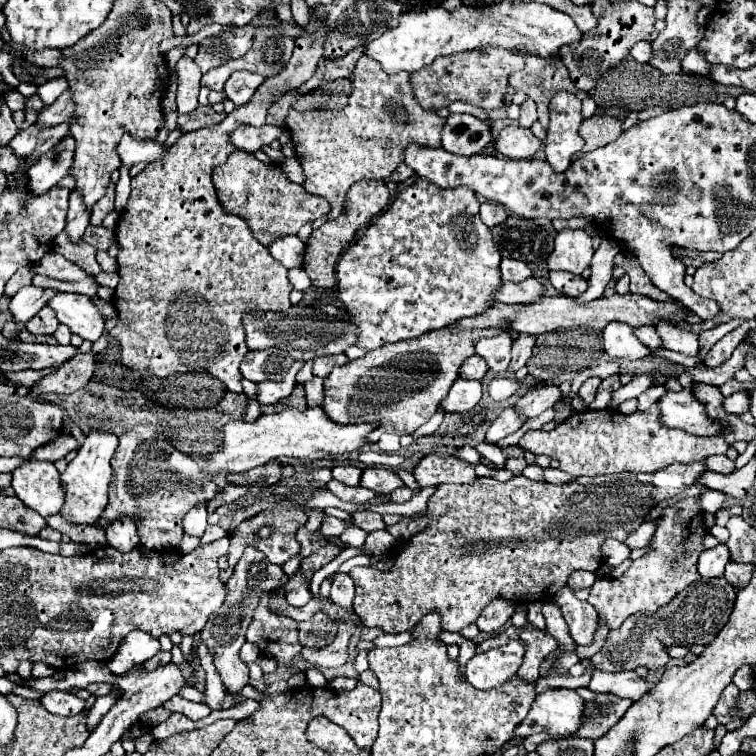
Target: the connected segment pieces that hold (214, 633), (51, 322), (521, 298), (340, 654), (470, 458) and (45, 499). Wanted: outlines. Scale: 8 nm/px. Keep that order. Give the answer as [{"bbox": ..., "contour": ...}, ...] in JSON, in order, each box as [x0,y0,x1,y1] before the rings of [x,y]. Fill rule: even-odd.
[{"bbox":[202,547,288,693],"contour":[[[250,547],[244,551],[238,565],[234,567],[232,577],[224,583],[226,585],[226,603],[222,603],[222,607],[210,615],[206,627],[202,629],[202,639],[206,641],[206,645],[214,657],[214,667],[228,693],[238,693],[248,681],[248,665],[242,663],[238,651],[246,643],[246,629],[250,625],[250,619],[254,617],[258,599],[266,591],[284,587],[286,581],[288,581],[288,575],[282,571],[282,567],[272,565],[258,549]]]},{"bbox":[26,305,58,335],"contour":[[[46,305],[40,309],[38,315],[34,315],[28,323],[26,323],[26,329],[30,333],[38,333],[38,335],[54,335],[58,327],[58,319],[56,319],[56,313]]]},{"bbox":[496,277,544,305],"contour":[[[536,277],[526,279],[524,283],[504,283],[496,295],[496,301],[506,305],[528,305],[538,303],[544,297],[544,283]]]},{"bbox":[300,619,352,667],"contour":[[[336,619],[336,625],[338,625],[338,633],[336,633],[334,641],[328,647],[324,647],[324,649],[306,649],[306,647],[302,647],[300,655],[302,655],[304,661],[308,661],[316,667],[340,667],[340,665],[346,663],[352,631],[340,619]]]},{"bbox":[458,445,482,465],"contour":[[[466,445],[462,449],[458,449],[458,457],[462,457],[464,461],[468,461],[470,465],[480,465],[482,463],[482,455],[476,449],[470,449]]]},{"bbox":[12,461,64,517],"contour":[[[26,461],[12,471],[12,489],[16,497],[42,517],[56,515],[64,505],[64,487],[54,463]]]}]

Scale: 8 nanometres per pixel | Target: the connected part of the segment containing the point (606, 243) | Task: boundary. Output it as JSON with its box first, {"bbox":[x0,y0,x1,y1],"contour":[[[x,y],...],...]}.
{"bbox":[576,239,620,303],"contour":[[[604,239],[604,241],[600,243],[600,247],[596,249],[596,253],[594,253],[594,257],[592,257],[592,263],[590,263],[592,275],[590,275],[588,281],[590,281],[592,285],[588,287],[588,291],[586,291],[582,297],[576,299],[578,303],[586,303],[586,301],[594,301],[594,299],[598,299],[598,297],[602,297],[606,285],[612,281],[614,257],[616,257],[618,253],[620,253],[620,245],[618,245],[616,241]]]}

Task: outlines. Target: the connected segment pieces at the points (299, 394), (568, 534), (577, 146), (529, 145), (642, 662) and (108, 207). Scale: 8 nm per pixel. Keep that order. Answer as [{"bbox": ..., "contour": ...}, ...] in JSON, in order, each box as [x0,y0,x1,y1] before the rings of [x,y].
[{"bbox":[274,385,308,413],"contour":[[[296,385],[290,397],[286,397],[286,399],[282,399],[280,403],[274,405],[274,409],[276,409],[278,413],[280,413],[282,409],[286,409],[286,407],[294,407],[294,409],[300,409],[300,411],[304,411],[304,409],[308,407],[308,405],[306,405],[306,397],[304,397],[304,387],[302,387],[302,385]]]},{"bbox":[350,461,706,633],"contour":[[[698,461],[698,463],[674,463],[668,469],[660,469],[656,473],[618,473],[618,475],[600,475],[600,477],[578,477],[576,481],[568,483],[568,485],[552,485],[552,483],[540,483],[540,481],[530,481],[524,475],[512,477],[506,483],[488,479],[488,477],[480,477],[476,483],[472,485],[440,485],[438,491],[428,499],[428,513],[422,515],[422,521],[428,521],[430,527],[418,535],[414,535],[400,553],[394,555],[394,565],[390,571],[378,571],[374,567],[354,567],[350,571],[350,577],[356,585],[356,597],[354,597],[354,613],[358,615],[358,619],[366,625],[366,627],[378,627],[384,633],[404,633],[404,631],[412,631],[420,619],[428,613],[428,611],[438,611],[440,619],[442,619],[442,629],[444,631],[460,631],[466,625],[474,623],[480,615],[480,611],[494,599],[502,597],[508,599],[512,603],[534,603],[534,601],[546,601],[546,599],[554,599],[554,595],[558,593],[558,589],[562,589],[566,585],[566,579],[570,573],[584,569],[584,571],[596,571],[602,565],[602,553],[600,547],[608,537],[614,537],[618,541],[624,541],[634,529],[640,527],[640,523],[644,521],[644,517],[648,515],[648,511],[664,501],[670,499],[678,493],[682,493],[686,487],[690,487],[702,473],[706,471],[706,463]]]},{"bbox":[544,93,584,173],"contour":[[[558,93],[550,101],[550,127],[548,143],[544,147],[546,161],[556,173],[564,173],[572,157],[584,147],[584,139],[578,135],[582,123],[582,101],[572,93]]]},{"bbox":[494,127,540,159],"contour":[[[504,127],[500,137],[494,141],[494,151],[506,159],[530,159],[540,149],[540,141],[530,129],[522,127]]]},{"bbox":[590,579,736,671],"contour":[[[698,579],[682,593],[678,593],[666,607],[656,613],[638,613],[626,619],[620,629],[608,633],[604,647],[590,659],[592,667],[600,671],[634,671],[636,667],[646,669],[660,669],[664,667],[670,657],[668,647],[684,645],[692,647],[696,643],[708,645],[714,641],[718,631],[728,623],[736,601],[736,589],[724,579]]]},{"bbox":[90,183,114,225],"contour":[[[110,183],[110,187],[106,189],[106,195],[94,203],[94,211],[90,215],[90,225],[100,225],[102,219],[114,209],[114,183]]]}]

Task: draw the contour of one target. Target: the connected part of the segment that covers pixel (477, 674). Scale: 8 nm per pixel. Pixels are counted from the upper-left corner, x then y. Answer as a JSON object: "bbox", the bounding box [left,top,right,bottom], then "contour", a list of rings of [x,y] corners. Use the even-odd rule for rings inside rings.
{"bbox":[466,639,526,689],"contour":[[[516,639],[504,647],[474,655],[466,665],[466,679],[476,689],[500,687],[518,671],[524,653],[526,653],[526,643],[522,639]]]}

